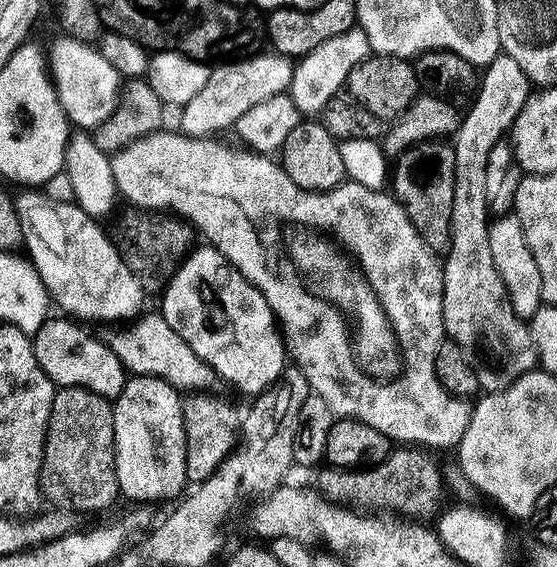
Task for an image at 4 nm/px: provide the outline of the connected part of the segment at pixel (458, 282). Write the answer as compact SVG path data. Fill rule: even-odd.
M499 53L482 70L475 91L476 99L466 115L464 112L451 139L455 149L455 190L451 205L449 249L442 264L444 295L441 319L446 336L465 351L471 351L482 341L489 356L499 364L511 367L512 378L534 370L539 353L534 347L528 324L511 309L502 278L491 258L491 217L486 205L484 170L487 169L492 146L502 142L510 132L530 94L529 78L509 55Z

